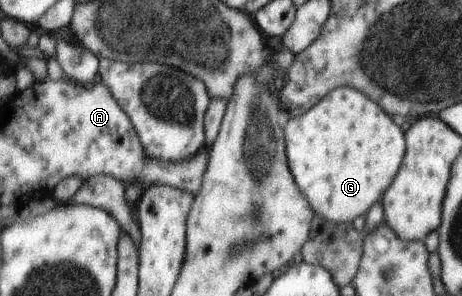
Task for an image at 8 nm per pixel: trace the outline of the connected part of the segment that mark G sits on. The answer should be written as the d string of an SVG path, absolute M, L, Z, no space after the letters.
M341 86L323 96L311 109L289 117L284 123L285 155L292 176L307 198L313 211L333 223L347 223L366 215L369 208L381 201L385 190L401 167L406 141L404 132L375 101L358 89Z

